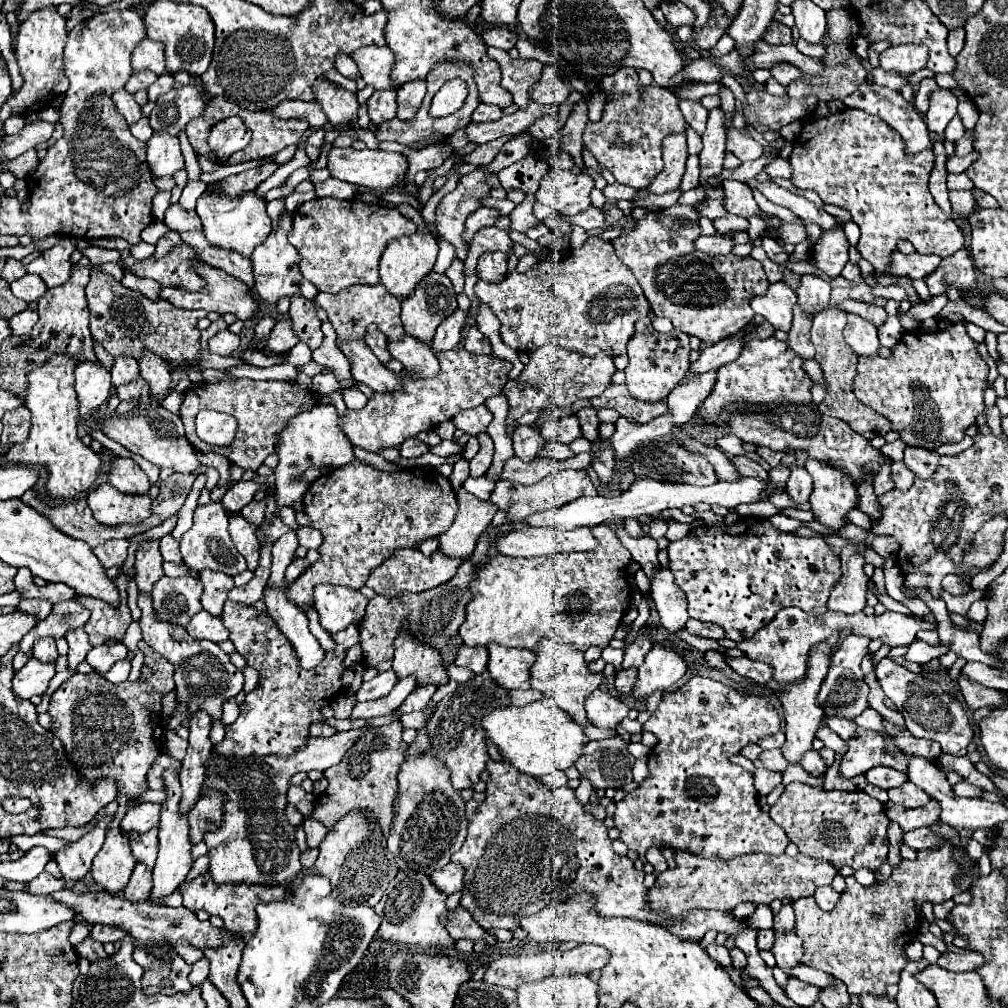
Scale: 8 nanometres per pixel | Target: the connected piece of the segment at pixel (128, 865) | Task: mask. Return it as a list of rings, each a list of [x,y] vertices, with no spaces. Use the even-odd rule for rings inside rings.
[[[121,828],[109,830],[103,848],[93,858],[93,880],[109,894],[119,894],[125,890],[135,864],[137,862],[131,858],[127,832]]]

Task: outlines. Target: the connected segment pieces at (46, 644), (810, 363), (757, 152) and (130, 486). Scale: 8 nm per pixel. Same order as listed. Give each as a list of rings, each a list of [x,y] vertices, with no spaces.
[[[43,638],[43,640],[35,642],[33,656],[39,662],[53,662],[53,660],[57,660],[59,654],[57,654],[57,648],[55,648],[55,640],[53,638]]]
[[[805,360],[805,370],[807,370],[807,374],[813,378],[815,384],[827,388],[827,382],[825,382],[825,378],[823,378],[823,370],[821,370],[819,362],[815,362],[815,360]]]
[[[735,128],[727,132],[727,150],[733,152],[741,162],[757,160],[763,154],[763,146],[759,142],[755,142],[747,132],[739,132]]]
[[[115,458],[109,474],[109,484],[123,494],[147,494],[149,478],[131,458]]]

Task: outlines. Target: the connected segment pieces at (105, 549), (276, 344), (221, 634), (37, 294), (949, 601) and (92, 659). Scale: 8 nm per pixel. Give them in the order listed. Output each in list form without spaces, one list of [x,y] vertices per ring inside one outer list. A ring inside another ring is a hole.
[[[111,540],[111,542],[105,542],[103,546],[93,548],[93,552],[97,554],[103,568],[113,568],[113,566],[123,568],[127,560],[127,546],[129,546],[129,540]]]
[[[279,320],[271,334],[267,336],[267,346],[261,350],[263,354],[283,354],[287,350],[291,350],[299,340],[295,338],[293,330],[291,330],[291,322],[289,320]]]
[[[201,610],[199,614],[193,616],[193,620],[187,626],[187,632],[193,638],[203,638],[211,642],[225,642],[229,640],[229,630],[223,626],[219,616],[211,616],[207,610]]]
[[[25,274],[23,278],[11,282],[11,290],[17,298],[25,302],[37,302],[43,296],[43,290],[47,290],[47,286],[37,274]]]
[[[971,590],[969,594],[963,594],[963,596],[951,596],[949,592],[943,592],[943,600],[949,612],[955,612],[955,614],[965,614],[973,604],[973,600],[979,600],[979,598],[983,598],[983,592],[979,590]]]
[[[117,642],[113,646],[95,646],[87,654],[86,661],[101,676],[105,676],[111,666],[123,658],[127,658],[127,646],[123,642]]]

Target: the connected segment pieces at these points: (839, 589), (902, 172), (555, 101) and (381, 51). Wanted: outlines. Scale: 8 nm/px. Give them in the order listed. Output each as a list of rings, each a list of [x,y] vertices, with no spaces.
[[[853,542],[841,550],[841,580],[835,590],[831,590],[829,610],[839,610],[845,614],[861,612],[865,608],[867,576],[863,574],[863,556],[855,550],[859,542]]]
[[[845,108],[837,114],[817,118],[808,114],[805,126],[795,138],[793,154],[789,156],[793,174],[791,182],[797,188],[813,190],[825,204],[835,204],[851,212],[853,222],[861,228],[857,250],[873,264],[875,272],[885,278],[895,278],[907,290],[911,306],[921,304],[909,276],[889,272],[893,252],[899,240],[908,240],[921,254],[937,254],[942,258],[955,254],[963,246],[963,232],[935,204],[927,182],[933,170],[933,150],[921,154],[903,154],[903,140],[881,118],[865,110]]]
[[[545,66],[543,68],[543,78],[537,82],[531,90],[531,98],[537,104],[551,104],[551,106],[561,106],[569,96],[569,88],[559,76],[559,70],[555,66]]]
[[[379,46],[359,48],[351,58],[359,66],[359,72],[369,86],[373,86],[375,90],[397,90],[395,82],[391,82],[395,58],[389,48]]]

